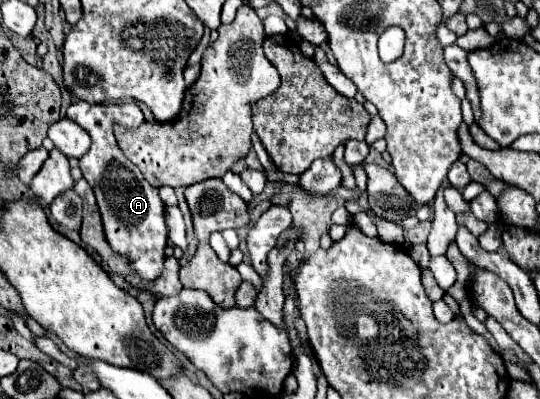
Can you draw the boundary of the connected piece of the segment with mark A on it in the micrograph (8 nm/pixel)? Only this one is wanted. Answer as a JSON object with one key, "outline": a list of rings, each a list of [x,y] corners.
{"outline":[[[74,102],[66,110],[66,118],[78,122],[78,126],[82,126],[92,138],[90,150],[80,158],[80,170],[96,194],[106,242],[116,254],[128,258],[132,272],[142,282],[152,282],[160,278],[160,274],[164,272],[164,258],[166,258],[164,248],[168,244],[168,228],[164,214],[166,208],[164,202],[160,200],[158,188],[148,184],[146,178],[140,174],[140,170],[120,152],[120,146],[114,136],[116,124],[128,130],[138,128],[144,122],[142,110],[134,102],[130,104]]]}

